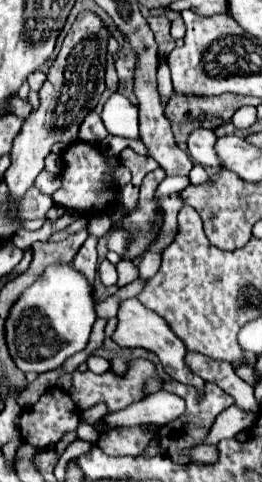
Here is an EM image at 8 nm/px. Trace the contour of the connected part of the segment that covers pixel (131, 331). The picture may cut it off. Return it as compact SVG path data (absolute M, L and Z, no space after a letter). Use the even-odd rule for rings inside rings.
M130 298L130 300L126 300L126 302L120 304L120 310L118 310L118 328L114 332L114 342L118 346L128 346L128 348L140 346L140 348L146 348L146 350L158 354L158 360L162 362L162 366L170 374L170 378L174 378L174 380L178 380L182 384L194 386L196 392L198 392L198 396L204 394L204 384L206 382L202 378L198 378L196 374L192 374L190 368L184 362L184 356L188 352L186 346L184 346L184 342L178 340L178 336L172 332L172 328L168 326L168 322L162 316L158 316L156 312L144 308L138 302L138 298Z

